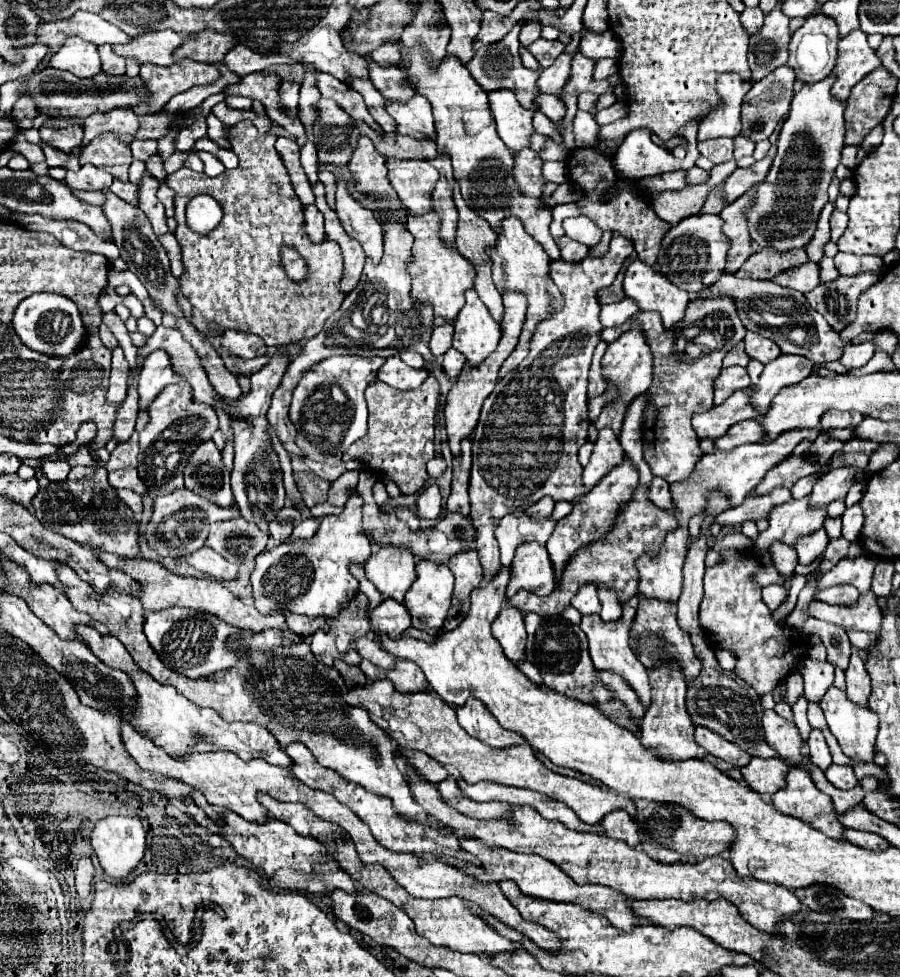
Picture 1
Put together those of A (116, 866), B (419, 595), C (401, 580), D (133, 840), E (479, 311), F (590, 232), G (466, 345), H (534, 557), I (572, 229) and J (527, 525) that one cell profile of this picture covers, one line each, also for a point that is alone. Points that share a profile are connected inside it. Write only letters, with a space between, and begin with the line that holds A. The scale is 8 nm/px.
A D
B
C
E G
F I
H
J

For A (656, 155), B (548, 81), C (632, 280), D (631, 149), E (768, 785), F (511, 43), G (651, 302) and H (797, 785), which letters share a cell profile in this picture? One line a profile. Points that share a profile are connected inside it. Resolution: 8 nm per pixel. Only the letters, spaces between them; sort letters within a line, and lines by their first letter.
A D
B
C G
E
F
H

